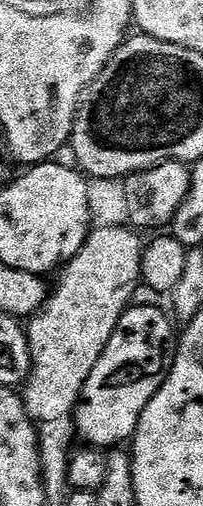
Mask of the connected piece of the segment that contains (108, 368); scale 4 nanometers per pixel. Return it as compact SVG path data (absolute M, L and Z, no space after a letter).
M136 305L130 306L123 314L121 314L121 320L117 326L117 332L111 337L111 341L107 345L107 349L103 349L103 353L99 357L99 361L95 365L95 369L91 369L91 377L87 377L87 385L83 385L83 393L81 398L77 400L77 407L73 413L73 427L75 428L75 435L82 440L82 444L88 445L94 449L113 449L124 441L132 440L133 434L137 431L139 425L139 417L143 413L143 409L147 409L147 405L151 401L151 397L155 397L155 393L161 387L161 382L165 380L167 374L167 364L171 359L171 344L175 339L175 331L173 335L174 324L171 322L170 316L160 311L157 307L136 307Z

